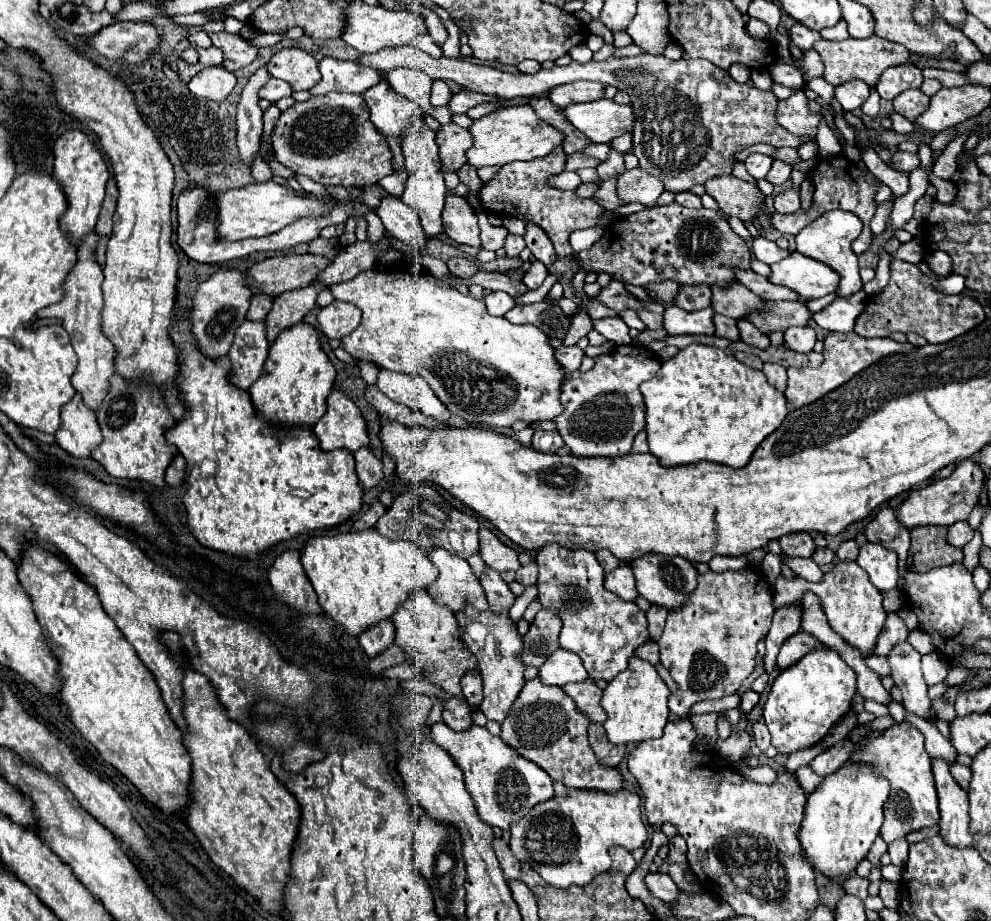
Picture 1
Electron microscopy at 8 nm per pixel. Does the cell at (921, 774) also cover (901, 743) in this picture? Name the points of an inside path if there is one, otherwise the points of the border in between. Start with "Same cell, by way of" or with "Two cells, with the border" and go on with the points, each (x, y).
Same cell, by way of (908, 758)

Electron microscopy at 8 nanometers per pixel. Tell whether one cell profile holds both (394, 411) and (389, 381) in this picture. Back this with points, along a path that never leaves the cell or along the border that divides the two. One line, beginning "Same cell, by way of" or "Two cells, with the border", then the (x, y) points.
Two cells, with the border (375, 385), (392, 401), (397, 401), (410, 409), (415, 409), (417, 412), (422, 413), (422, 415), (431, 417), (439, 422), (447, 422)

